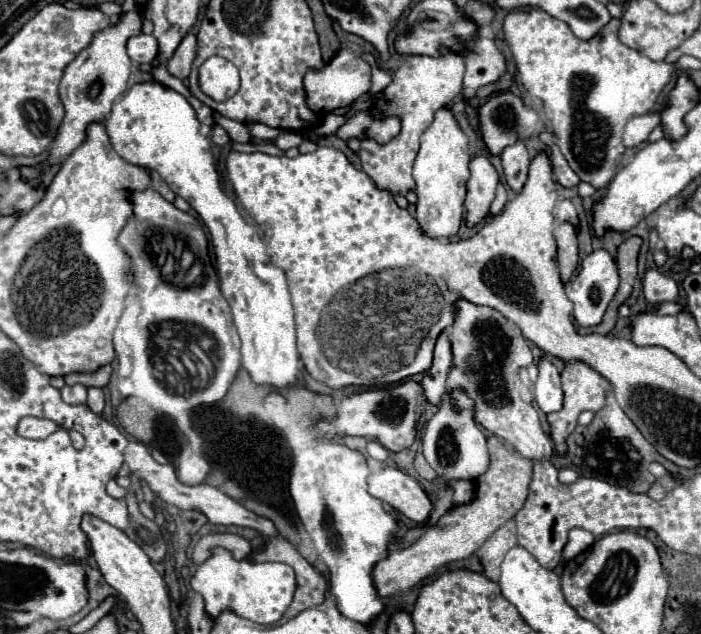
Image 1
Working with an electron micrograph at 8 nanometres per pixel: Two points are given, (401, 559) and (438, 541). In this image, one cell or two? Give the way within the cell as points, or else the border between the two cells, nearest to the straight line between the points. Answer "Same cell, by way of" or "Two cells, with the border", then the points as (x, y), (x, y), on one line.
Same cell, by way of (421, 547)

